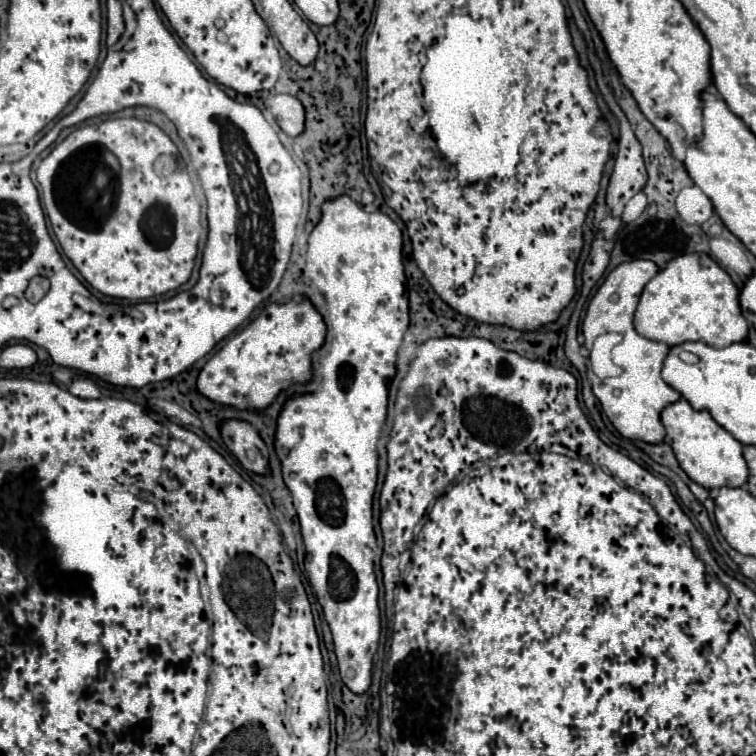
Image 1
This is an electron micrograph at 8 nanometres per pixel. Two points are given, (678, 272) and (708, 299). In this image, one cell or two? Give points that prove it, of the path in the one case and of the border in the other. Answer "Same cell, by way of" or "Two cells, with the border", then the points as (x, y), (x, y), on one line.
Same cell, by way of (676, 283)

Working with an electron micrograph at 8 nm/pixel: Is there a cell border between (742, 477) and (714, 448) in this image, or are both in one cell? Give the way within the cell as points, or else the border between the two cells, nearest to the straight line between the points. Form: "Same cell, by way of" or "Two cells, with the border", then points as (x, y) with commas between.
Same cell, by way of (742, 474), (724, 470)

